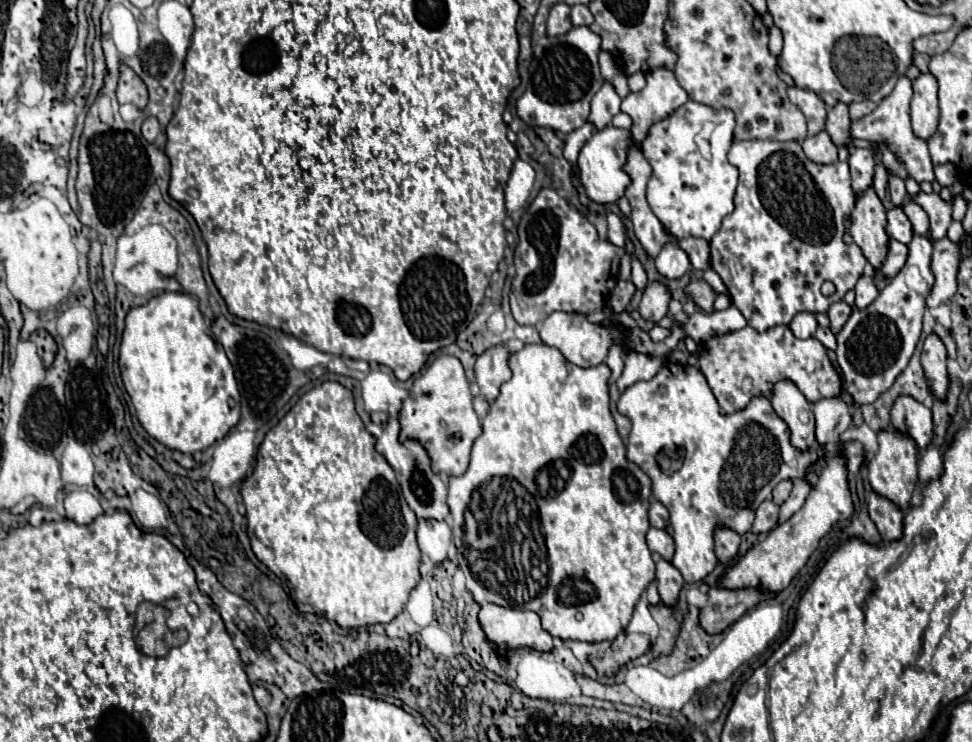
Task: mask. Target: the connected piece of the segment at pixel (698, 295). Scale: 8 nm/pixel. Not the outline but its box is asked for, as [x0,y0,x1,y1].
[687,282,715,314]

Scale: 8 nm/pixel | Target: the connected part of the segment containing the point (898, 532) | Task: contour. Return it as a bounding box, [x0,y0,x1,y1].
[865,490,903,542]

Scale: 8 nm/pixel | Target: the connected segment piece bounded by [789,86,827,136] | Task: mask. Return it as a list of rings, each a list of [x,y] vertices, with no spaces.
[[[793,86],[793,88],[789,88],[789,100],[805,114],[809,136],[819,134],[825,128],[827,106],[815,92],[809,92],[809,90]]]

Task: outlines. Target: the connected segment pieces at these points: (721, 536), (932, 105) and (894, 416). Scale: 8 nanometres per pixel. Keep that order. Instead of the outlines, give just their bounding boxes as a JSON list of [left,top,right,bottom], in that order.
[[715,528,741,564],[910,74,939,140],[891,396,933,450]]

